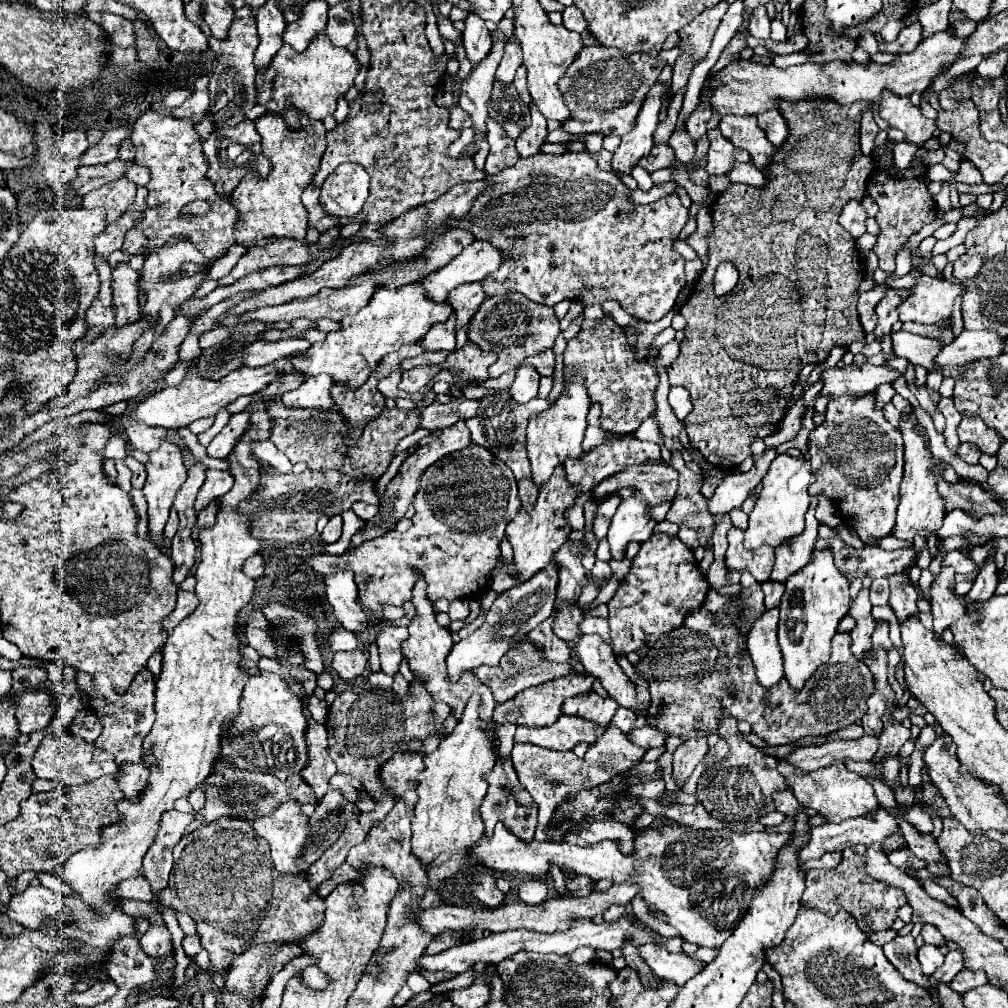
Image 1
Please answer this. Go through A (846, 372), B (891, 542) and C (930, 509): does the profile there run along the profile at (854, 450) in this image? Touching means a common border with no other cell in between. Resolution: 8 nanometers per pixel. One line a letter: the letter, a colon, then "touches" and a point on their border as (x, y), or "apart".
A: touches (853, 397)
B: touches (882, 538)
C: touches (902, 477)

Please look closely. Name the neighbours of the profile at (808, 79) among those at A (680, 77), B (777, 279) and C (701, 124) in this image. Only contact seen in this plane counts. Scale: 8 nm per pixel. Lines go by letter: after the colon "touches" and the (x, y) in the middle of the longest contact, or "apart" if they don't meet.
A: apart
B: touches (823, 100)
C: touches (712, 109)

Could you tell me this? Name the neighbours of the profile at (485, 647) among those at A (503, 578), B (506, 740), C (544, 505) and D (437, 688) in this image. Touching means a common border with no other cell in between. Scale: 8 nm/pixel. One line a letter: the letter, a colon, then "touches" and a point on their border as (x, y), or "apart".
A: touches (509, 588)
B: apart
C: touches (535, 573)
D: touches (446, 668)

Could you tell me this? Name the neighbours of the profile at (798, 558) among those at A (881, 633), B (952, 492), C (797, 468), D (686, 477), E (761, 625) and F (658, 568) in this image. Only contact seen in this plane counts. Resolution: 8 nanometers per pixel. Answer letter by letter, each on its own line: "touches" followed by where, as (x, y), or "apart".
A: apart
B: apart
C: touches (803, 528)
D: apart
E: apart
F: apart

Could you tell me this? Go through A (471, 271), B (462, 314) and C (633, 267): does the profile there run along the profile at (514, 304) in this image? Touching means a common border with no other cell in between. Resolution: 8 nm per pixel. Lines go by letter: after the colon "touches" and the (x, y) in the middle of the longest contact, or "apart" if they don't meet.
A: apart
B: touches (475, 311)
C: touches (525, 296)

